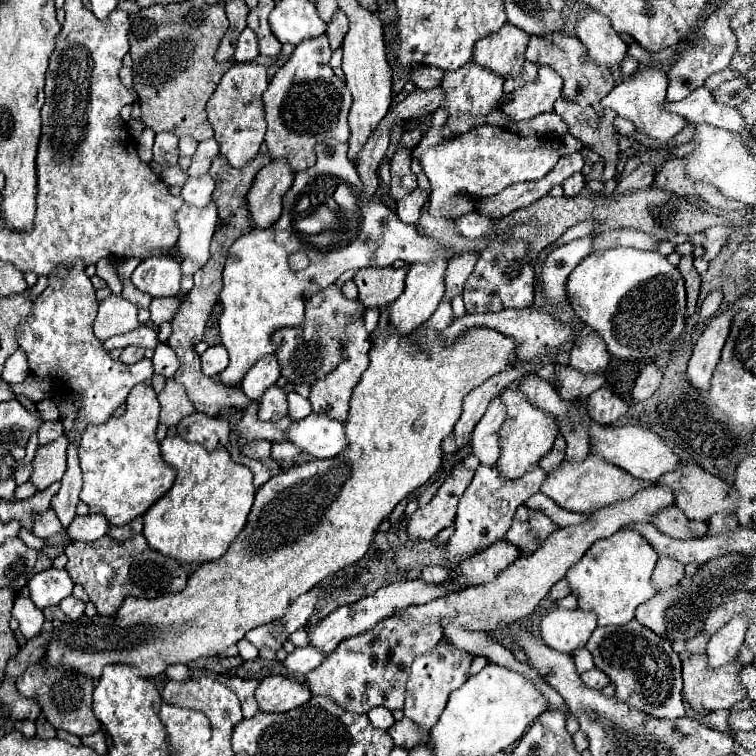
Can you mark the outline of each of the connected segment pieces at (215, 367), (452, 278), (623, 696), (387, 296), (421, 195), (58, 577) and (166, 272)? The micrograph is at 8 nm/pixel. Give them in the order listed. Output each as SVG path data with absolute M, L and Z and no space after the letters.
M222 343L212 345L202 353L202 371L208 377L216 377L226 367L228 367L228 351L226 351L226 347Z
M462 253L448 261L446 275L444 275L444 283L446 283L444 301L452 301L452 297L462 295L464 283L470 277L470 273L474 271L476 259L478 259L478 253Z
M632 619L622 627L596 627L586 649L594 655L596 667L610 677L616 687L616 697L622 703L630 703L638 711L660 719L684 715L682 663L668 639L654 635L654 631Z
M408 265L394 269L394 267L384 267L384 269L360 269L354 277L354 283L358 285L358 299L366 307L386 307L392 301L400 297L404 291L404 279L408 273Z
M414 189L410 195L400 199L398 201L398 217L400 217L400 221L408 223L408 225L418 225L420 211L422 211L422 205L424 205L426 197L428 197L428 191Z
M54 567L36 573L28 581L30 597L36 603L36 607L40 607L40 609L58 605L64 597L72 595L72 587L74 587L74 583L72 583L68 571L54 569Z
M148 257L132 273L132 283L152 297L176 297L180 279L180 261L174 257Z

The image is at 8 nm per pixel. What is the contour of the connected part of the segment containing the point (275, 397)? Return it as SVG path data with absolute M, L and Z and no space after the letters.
M272 385L260 399L260 409L258 417L262 421L278 421L288 415L288 401L286 401L286 391Z

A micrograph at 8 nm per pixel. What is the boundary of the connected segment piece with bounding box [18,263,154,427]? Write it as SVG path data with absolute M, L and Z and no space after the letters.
M74 263L72 269L58 267L48 279L48 287L34 301L34 311L28 323L18 335L18 345L28 357L28 367L34 377L56 381L56 387L66 387L64 397L74 403L76 421L82 427L102 425L122 405L130 389L138 383L150 381L154 367L150 359L142 359L134 365L124 365L118 359L112 359L110 353L102 347L102 341L92 333L92 323L98 313L96 289L90 283L90 277L84 273L86 265Z

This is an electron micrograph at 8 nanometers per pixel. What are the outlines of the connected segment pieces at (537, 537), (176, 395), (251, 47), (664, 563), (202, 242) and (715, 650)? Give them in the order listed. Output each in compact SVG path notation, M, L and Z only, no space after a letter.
M520 505L506 539L510 543L518 543L518 547L524 551L522 555L530 555L552 531L556 531L556 525L546 515L542 515L542 511L530 511Z
M174 379L166 381L166 387L162 389L162 393L158 393L160 399L160 423L164 423L166 427L176 425L184 415L194 413L194 405L190 403L186 391L182 385L178 385Z
M246 27L242 31L242 35L238 37L238 43L236 43L236 53L234 53L234 59L236 61L242 61L242 63L248 63L252 61L254 57L258 57L258 41L256 41L256 35L250 27Z
M660 557L656 563L656 569L652 573L652 583L660 591L664 587L678 585L682 577L684 577L684 565L682 563L678 563L672 557Z
M210 203L204 209L182 205L176 213L176 223L180 227L180 237L174 251L180 257L188 257L200 265L210 259L210 239L216 229L216 207Z
M736 615L720 631L716 631L706 645L708 665L710 667L720 667L724 663L734 661L742 643L744 643L746 629L748 629L748 617Z

